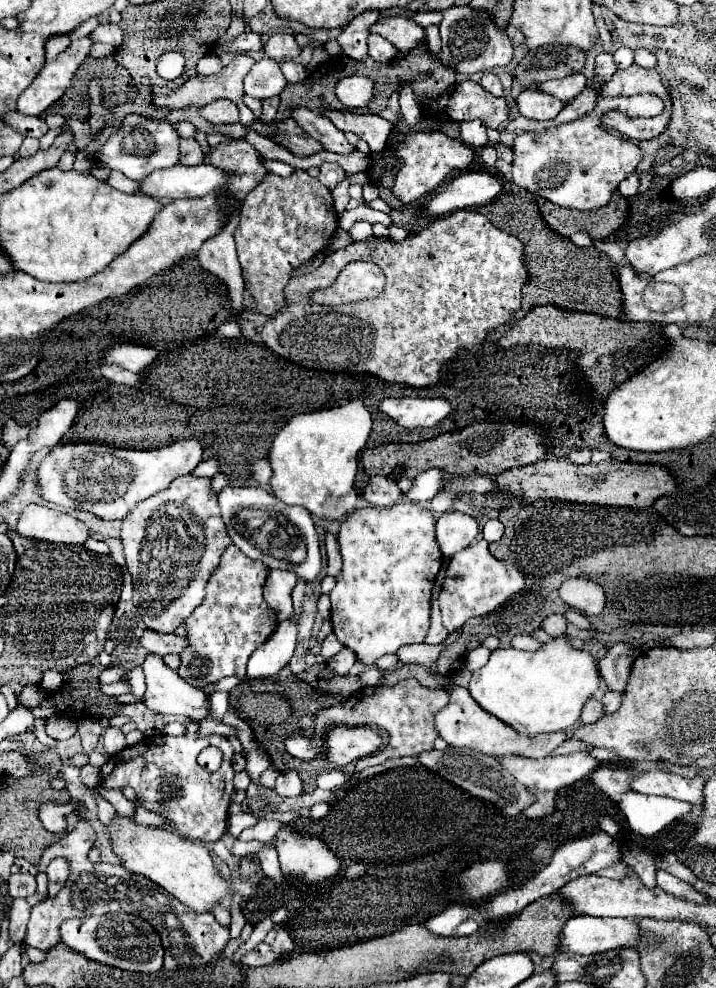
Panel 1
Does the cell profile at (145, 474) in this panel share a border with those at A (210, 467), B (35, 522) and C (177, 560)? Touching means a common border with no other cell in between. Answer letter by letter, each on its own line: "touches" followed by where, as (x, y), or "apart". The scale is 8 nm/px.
A: touches (196, 466)
B: touches (61, 508)
C: touches (156, 492)

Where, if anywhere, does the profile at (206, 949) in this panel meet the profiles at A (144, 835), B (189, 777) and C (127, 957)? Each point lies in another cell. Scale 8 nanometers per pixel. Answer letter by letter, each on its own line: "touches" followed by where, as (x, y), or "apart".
A: touches (164, 890)
B: apart
C: touches (118, 911)

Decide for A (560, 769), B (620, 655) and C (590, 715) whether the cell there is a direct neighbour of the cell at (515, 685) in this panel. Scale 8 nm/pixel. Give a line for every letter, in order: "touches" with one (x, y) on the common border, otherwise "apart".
A: apart
B: touches (600, 672)
C: touches (582, 708)

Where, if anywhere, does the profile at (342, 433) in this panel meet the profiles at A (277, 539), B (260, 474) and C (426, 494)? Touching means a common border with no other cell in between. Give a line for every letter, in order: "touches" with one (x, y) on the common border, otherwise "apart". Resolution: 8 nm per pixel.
A: touches (291, 504)
B: touches (272, 470)
C: apart

